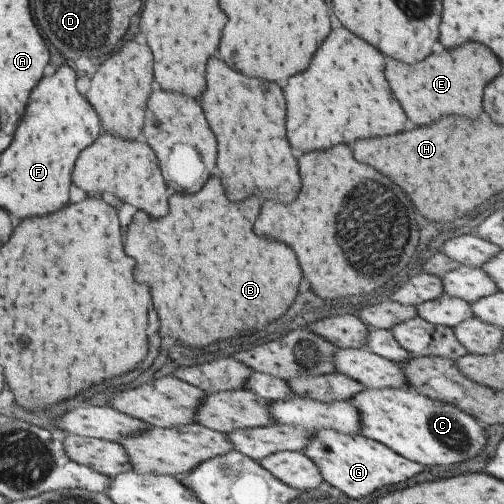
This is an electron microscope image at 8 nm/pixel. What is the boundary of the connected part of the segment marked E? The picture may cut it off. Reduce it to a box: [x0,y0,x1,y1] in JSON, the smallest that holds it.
[386,44,498,126]

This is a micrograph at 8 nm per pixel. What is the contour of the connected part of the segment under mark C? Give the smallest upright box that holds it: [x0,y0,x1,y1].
[348,388,486,466]

